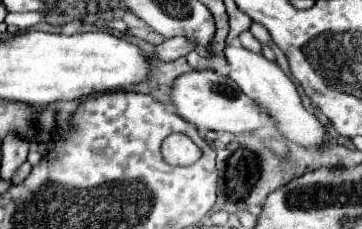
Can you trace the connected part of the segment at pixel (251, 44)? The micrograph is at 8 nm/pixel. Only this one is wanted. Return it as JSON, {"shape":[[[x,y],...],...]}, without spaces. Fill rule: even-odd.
{"shape":[[[244,31],[244,33],[240,35],[240,43],[242,43],[242,47],[248,49],[248,51],[261,52],[261,43],[254,39],[254,35],[252,35],[250,31]]]}

